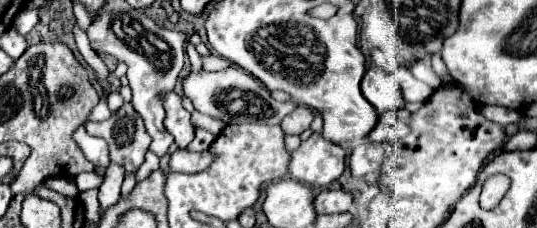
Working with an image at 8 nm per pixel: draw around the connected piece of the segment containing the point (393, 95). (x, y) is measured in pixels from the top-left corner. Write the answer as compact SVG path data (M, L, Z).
M380 68L366 70L360 88L364 92L364 98L378 110L378 114L388 110L400 110L406 104L400 86Z

